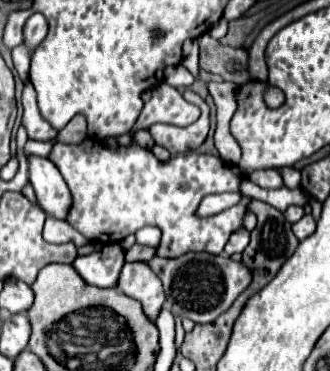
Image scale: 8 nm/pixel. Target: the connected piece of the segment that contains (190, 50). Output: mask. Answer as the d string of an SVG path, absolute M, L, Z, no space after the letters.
M188 39L183 43L183 60L181 60L181 64L197 78L199 69L199 45L198 42L189 41L197 41L197 39Z

